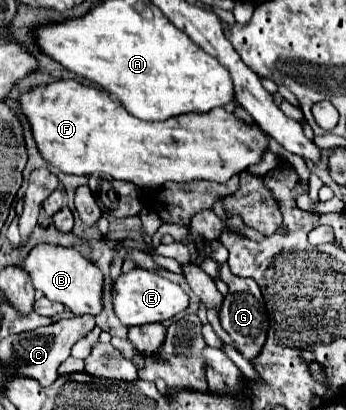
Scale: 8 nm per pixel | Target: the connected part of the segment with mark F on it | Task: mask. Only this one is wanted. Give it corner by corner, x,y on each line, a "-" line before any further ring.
74,79
36,87
22,95
18,103
32,125
42,157
72,175
100,171
138,187
158,187
166,181
188,183
196,179
226,183
232,175
260,163
268,151
268,135
256,123
246,125
222,107
208,115
180,115
180,121
176,117
148,123
132,117
106,91
80,85

